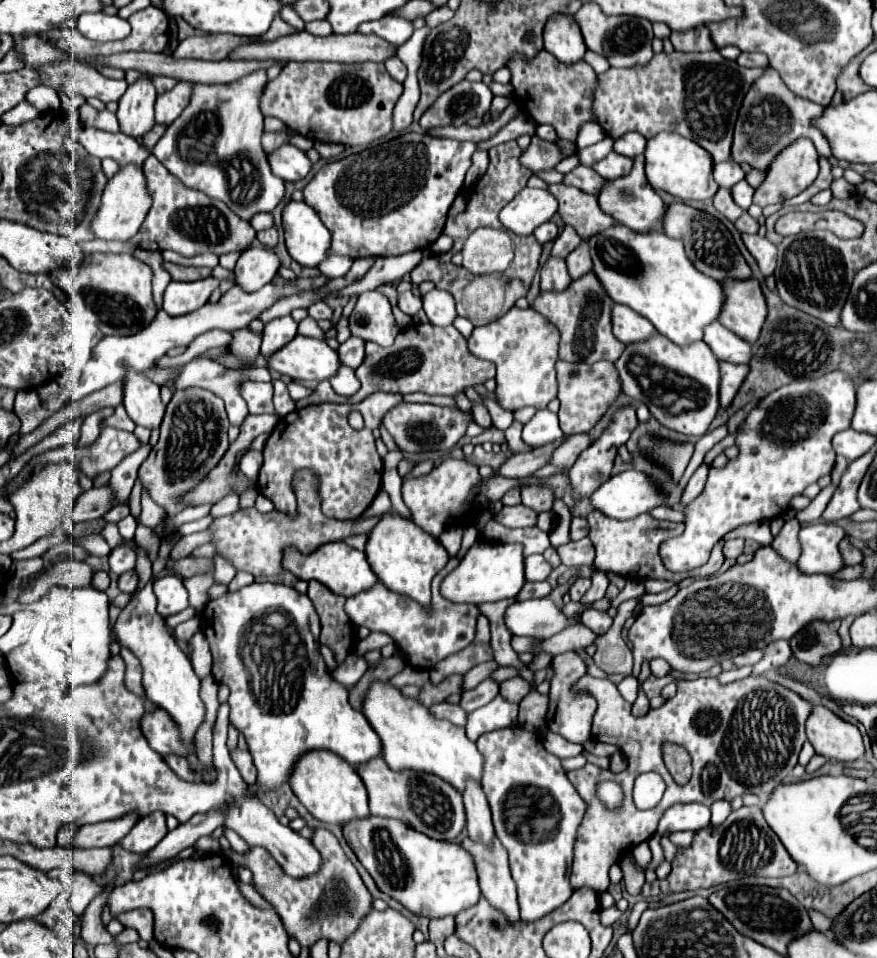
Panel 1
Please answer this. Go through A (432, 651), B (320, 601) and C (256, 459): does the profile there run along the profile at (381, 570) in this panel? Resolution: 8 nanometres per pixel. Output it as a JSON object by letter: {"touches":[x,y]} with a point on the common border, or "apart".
{"A":{"touches":[409,596]},"B":"apart","C":"apart"}

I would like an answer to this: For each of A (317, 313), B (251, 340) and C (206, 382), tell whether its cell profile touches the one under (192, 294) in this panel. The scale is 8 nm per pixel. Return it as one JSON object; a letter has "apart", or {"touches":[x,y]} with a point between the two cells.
{"A":"apart","B":"apart","C":"apart"}

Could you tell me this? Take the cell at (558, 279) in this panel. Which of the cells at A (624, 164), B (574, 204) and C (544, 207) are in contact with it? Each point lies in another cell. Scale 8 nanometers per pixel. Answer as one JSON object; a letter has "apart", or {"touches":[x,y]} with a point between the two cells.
{"A":"apart","B":"apart","C":"apart"}

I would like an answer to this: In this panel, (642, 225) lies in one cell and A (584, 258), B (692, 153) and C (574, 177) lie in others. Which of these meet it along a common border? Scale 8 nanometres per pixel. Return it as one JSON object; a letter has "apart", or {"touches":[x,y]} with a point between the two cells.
{"A":"apart","B":{"touches":[646,175]},"C":{"touches":[601,188]}}

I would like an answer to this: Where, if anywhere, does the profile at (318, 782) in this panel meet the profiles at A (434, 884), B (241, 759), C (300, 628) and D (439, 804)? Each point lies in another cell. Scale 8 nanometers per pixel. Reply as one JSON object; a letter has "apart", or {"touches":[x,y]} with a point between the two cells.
{"A":{"touches":[356,819]},"B":"apart","C":{"touches":[320,749]},"D":{"touches":[364,788]}}

